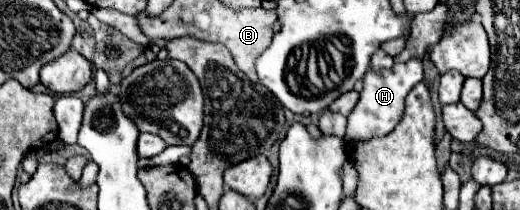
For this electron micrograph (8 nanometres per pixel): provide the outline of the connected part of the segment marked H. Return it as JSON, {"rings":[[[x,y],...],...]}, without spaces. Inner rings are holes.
{"rings":[[[419,57],[409,59],[407,63],[395,63],[391,69],[373,71],[369,69],[363,77],[363,89],[359,93],[359,101],[355,109],[351,111],[345,141],[359,141],[359,139],[371,139],[371,137],[385,137],[389,135],[397,123],[403,119],[405,113],[405,97],[409,91],[423,81],[423,65]]]}

